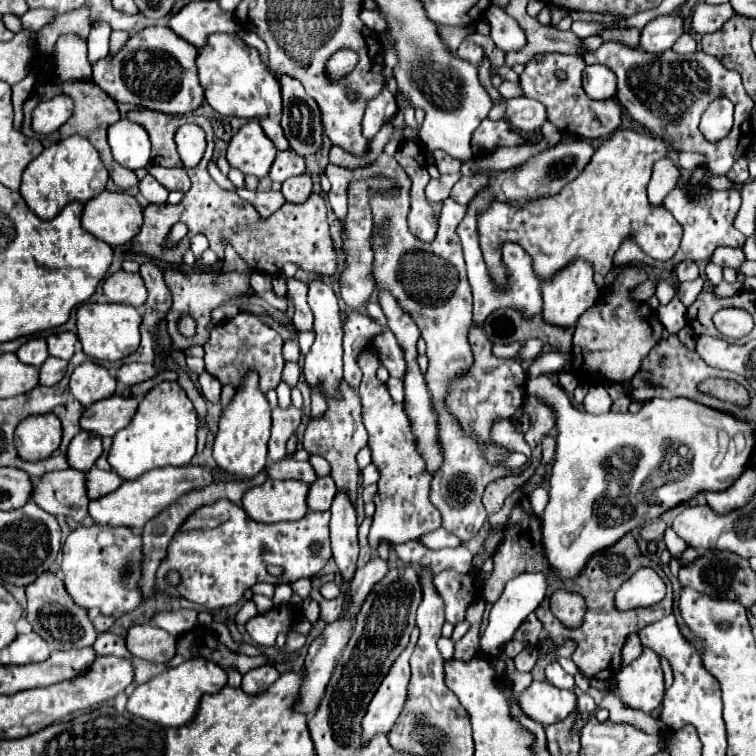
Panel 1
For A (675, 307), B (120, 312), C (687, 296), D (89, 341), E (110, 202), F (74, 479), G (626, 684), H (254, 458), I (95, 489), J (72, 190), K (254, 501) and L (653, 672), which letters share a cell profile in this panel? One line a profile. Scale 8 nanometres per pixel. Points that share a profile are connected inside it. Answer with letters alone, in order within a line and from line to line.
A
B D
C
E
F
G L
H
I
J
K

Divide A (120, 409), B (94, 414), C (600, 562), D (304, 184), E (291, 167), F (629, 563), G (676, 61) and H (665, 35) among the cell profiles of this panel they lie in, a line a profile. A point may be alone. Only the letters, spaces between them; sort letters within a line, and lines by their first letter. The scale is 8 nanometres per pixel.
A B
C F
D
E
G
H

